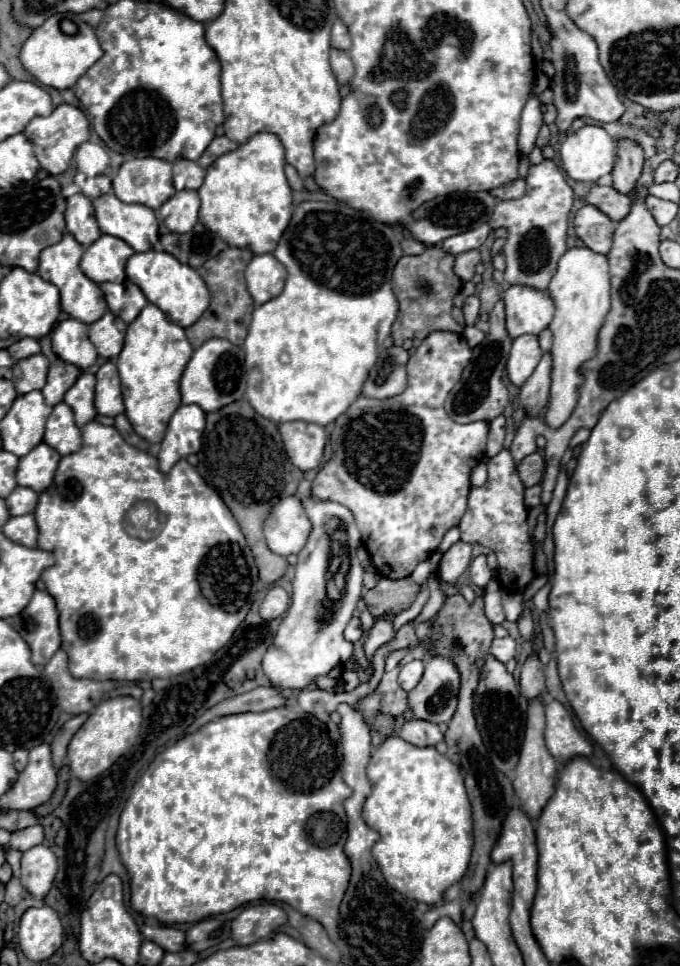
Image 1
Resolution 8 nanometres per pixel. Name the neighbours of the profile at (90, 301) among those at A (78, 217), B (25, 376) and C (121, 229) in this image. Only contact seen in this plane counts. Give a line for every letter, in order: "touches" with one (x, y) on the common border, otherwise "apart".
A: touches (75, 238)
B: apart
C: apart

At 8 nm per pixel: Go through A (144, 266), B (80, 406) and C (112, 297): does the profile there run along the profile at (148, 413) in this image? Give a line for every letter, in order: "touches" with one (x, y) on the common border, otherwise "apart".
A: touches (166, 315)
B: apart
C: touches (138, 313)

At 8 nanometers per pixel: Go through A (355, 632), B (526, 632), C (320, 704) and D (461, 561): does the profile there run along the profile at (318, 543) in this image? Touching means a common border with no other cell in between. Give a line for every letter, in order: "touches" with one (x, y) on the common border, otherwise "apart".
A: touches (345, 628)
B: apart
C: touches (306, 687)
D: apart

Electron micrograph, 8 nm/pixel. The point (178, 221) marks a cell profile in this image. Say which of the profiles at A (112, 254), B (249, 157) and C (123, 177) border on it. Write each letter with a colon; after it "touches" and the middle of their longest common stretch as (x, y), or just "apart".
A: apart
B: touches (199, 204)
C: touches (167, 200)

